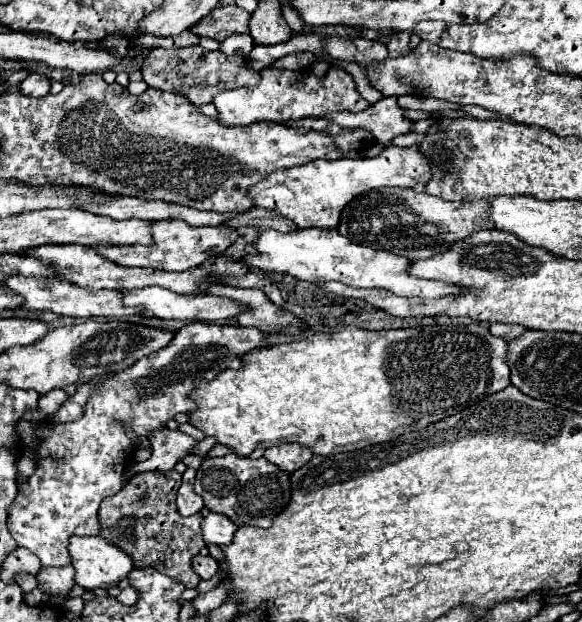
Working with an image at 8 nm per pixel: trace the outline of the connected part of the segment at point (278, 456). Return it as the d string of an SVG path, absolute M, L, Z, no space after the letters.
M279 444L279 446L267 448L265 458L269 462L277 464L281 470L295 472L313 458L313 452L309 452L305 446L297 446L297 444Z

